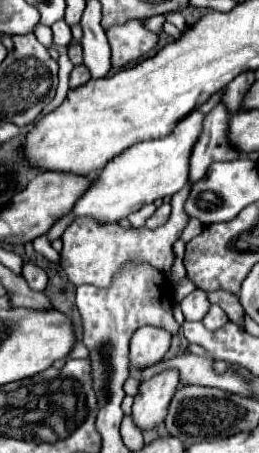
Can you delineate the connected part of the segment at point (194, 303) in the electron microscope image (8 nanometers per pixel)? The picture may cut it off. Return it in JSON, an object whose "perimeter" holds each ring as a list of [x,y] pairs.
{"perimeter":[[[194,289],[188,297],[184,297],[184,301],[180,303],[180,307],[182,307],[182,313],[184,313],[184,317],[188,321],[202,321],[202,317],[210,309],[210,301],[208,301],[206,291]]]}

